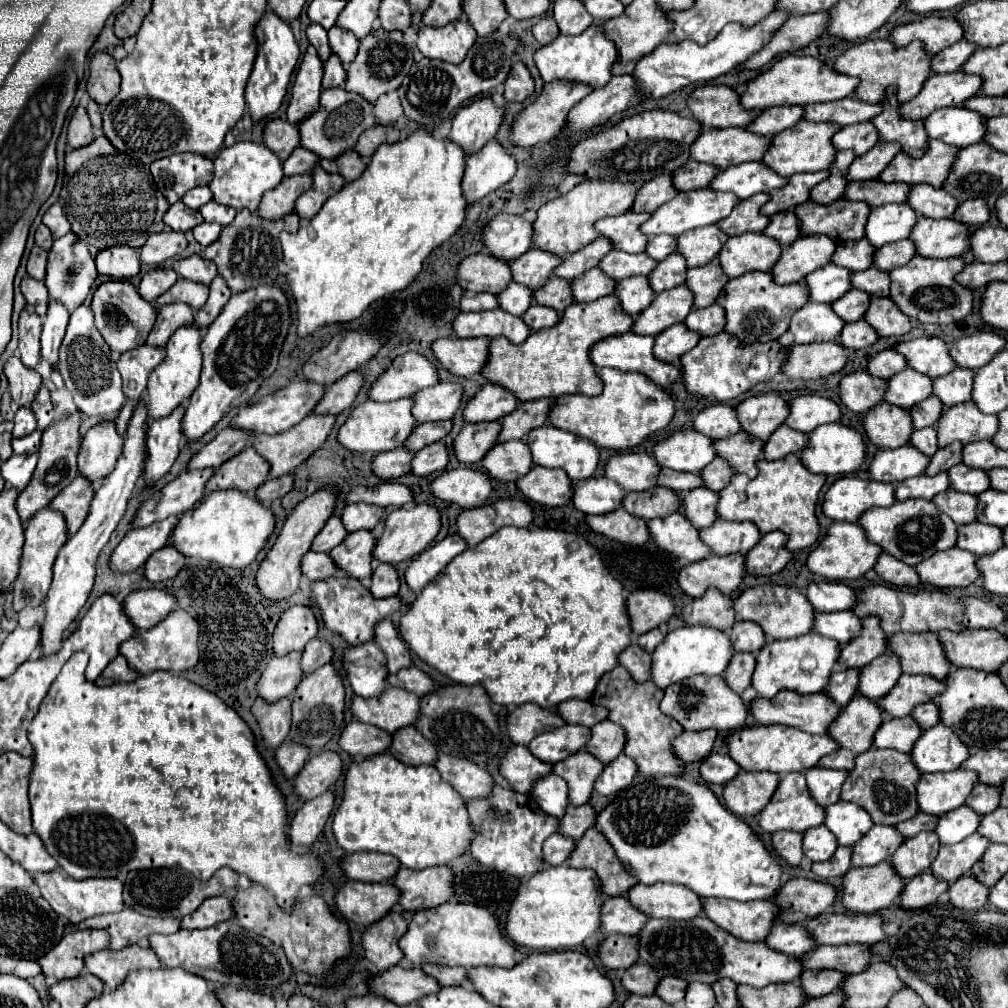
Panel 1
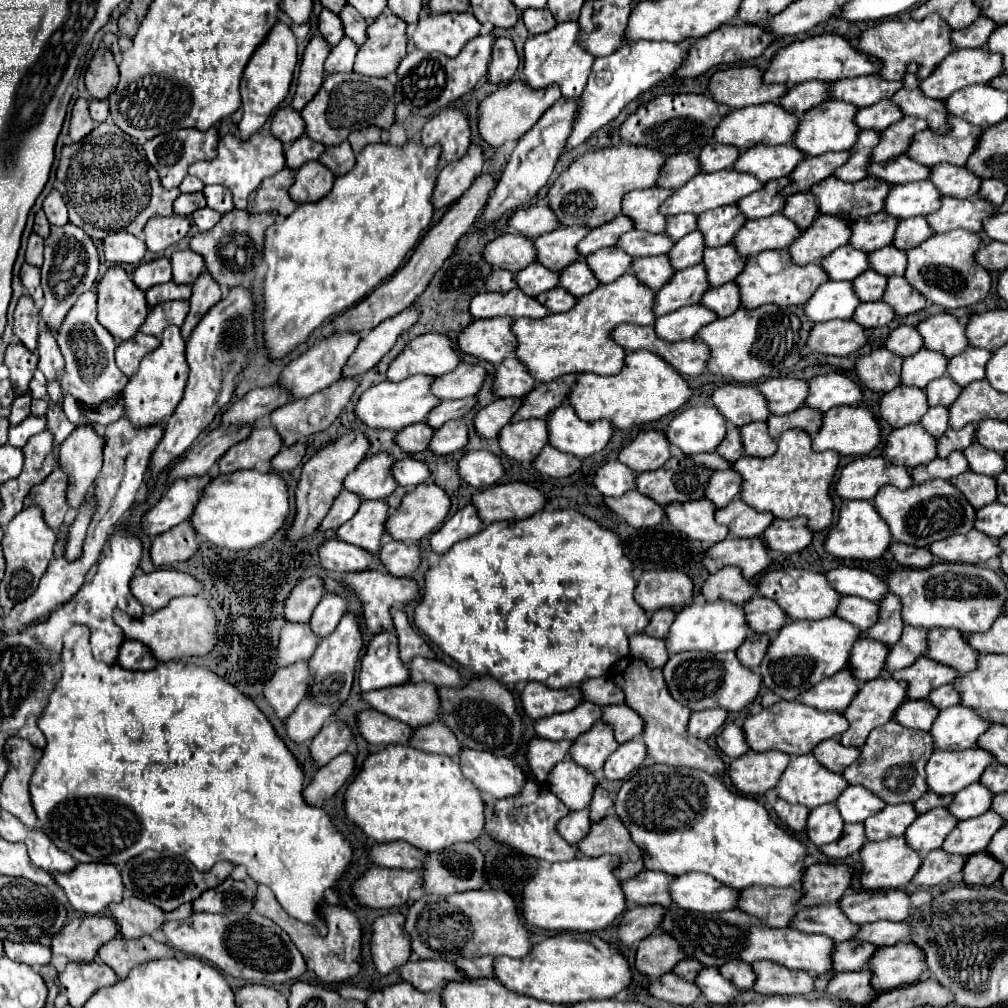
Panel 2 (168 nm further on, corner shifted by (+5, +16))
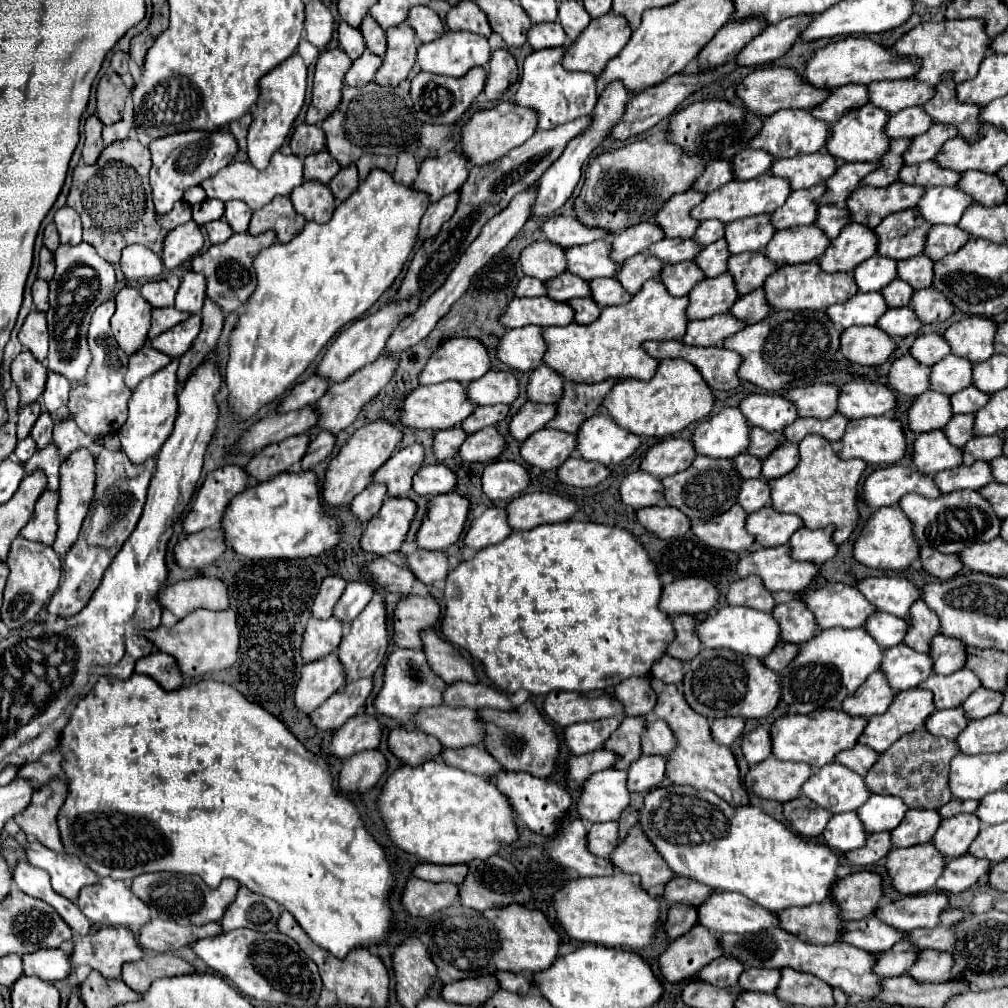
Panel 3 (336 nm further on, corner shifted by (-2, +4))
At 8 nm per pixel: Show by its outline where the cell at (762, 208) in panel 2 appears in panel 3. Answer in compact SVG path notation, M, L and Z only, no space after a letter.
M819 184L809 190L795 190L783 208L777 208L771 214L771 220L777 230L791 228L791 226L803 226L803 224L813 224L817 220L817 200L819 196L825 194L825 184Z

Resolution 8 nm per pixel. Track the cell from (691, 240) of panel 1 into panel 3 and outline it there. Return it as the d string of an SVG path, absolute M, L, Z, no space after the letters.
M767 214L751 216L747 220L729 222L725 228L725 240L733 254L747 250L763 250L773 238L775 228Z

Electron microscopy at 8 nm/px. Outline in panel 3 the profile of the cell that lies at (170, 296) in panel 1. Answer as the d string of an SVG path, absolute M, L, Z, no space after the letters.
M155 308L153 318L151 318L151 330L149 330L149 340L167 332L175 324L183 322L187 318L187 312L179 312L175 308Z

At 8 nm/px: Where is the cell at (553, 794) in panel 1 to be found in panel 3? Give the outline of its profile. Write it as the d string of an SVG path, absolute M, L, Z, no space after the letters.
M601 770L599 774L593 774L583 788L583 794L579 798L579 814L589 820L589 822L609 822L609 820L619 820L621 812L629 806L631 792L627 790L627 770Z

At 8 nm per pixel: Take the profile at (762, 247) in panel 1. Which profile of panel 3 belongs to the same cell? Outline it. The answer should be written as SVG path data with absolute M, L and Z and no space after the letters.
M813 224L803 228L777 230L765 252L777 264L801 264L817 260L829 244L831 240L825 236L825 232Z

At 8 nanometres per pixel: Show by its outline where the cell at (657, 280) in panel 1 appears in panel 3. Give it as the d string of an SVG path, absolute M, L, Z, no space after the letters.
M717 240L715 244L709 244L707 248L703 248L703 254L699 254L695 262L699 264L699 268L703 268L705 276L713 278L727 272L729 256L731 252L727 250L727 240Z

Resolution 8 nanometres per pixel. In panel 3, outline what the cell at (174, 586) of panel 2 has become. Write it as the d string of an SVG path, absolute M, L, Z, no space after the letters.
M199 576L163 588L163 592L159 594L159 602L163 608L169 608L177 618L185 618L199 608L227 610L229 594L223 580Z

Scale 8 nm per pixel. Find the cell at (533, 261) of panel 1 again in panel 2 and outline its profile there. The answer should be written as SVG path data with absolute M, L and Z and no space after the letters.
M556 228L532 240L536 248L536 262L560 272L570 262L578 260L576 244L588 234L588 228Z

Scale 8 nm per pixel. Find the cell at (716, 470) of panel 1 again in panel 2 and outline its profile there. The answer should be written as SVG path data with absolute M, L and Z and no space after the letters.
M728 426L728 432L724 436L724 440L720 442L720 446L716 448L716 452L726 460L726 462L736 462L742 454L744 448L740 444L740 428L738 426Z

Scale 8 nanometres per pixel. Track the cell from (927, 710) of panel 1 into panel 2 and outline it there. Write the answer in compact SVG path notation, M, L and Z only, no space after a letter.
M946 684L946 686L940 686L940 688L934 688L930 694L928 694L928 700L938 708L948 708L948 706L954 706L958 704L960 696L956 696L956 690L952 688L952 684Z

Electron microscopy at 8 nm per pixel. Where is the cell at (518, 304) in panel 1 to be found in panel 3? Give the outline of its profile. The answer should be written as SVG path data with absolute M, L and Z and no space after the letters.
M563 272L551 280L545 282L547 284L547 292L553 300L571 300L571 298L583 298L583 296L591 296L591 286L587 280L583 280L577 274L571 272Z

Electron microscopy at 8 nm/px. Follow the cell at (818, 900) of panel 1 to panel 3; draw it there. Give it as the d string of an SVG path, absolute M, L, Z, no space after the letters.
M855 872L835 884L833 898L843 906L843 920L871 918L883 898L883 880L875 872Z

